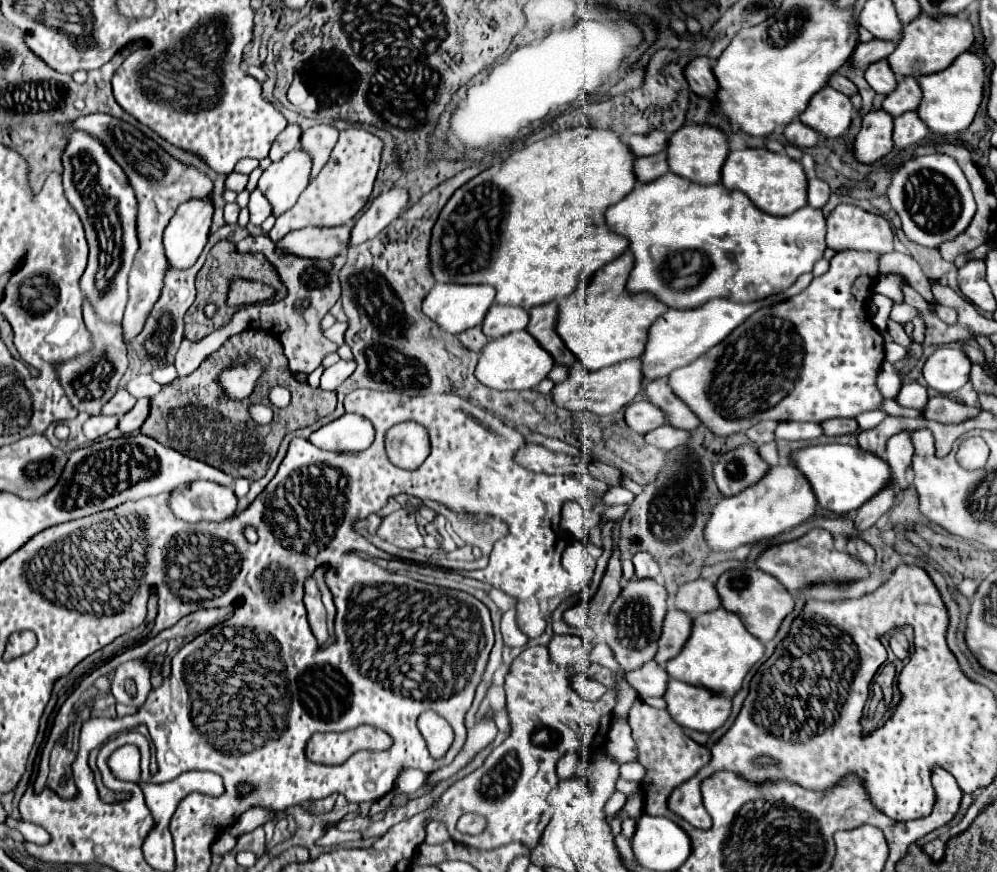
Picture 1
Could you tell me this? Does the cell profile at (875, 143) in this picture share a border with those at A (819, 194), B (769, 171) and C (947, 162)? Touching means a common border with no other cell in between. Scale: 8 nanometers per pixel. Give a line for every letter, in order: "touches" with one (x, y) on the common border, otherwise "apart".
A: apart
B: apart
C: apart

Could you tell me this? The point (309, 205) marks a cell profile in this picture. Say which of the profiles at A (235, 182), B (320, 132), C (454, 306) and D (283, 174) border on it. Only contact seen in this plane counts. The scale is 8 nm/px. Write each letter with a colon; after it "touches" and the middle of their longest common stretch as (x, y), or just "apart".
A: apart
B: touches (329, 156)
C: apart
D: touches (297, 200)

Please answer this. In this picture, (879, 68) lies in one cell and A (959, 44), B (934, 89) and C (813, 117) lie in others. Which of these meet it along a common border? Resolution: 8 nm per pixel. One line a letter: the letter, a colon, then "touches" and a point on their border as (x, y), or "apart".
A: touches (891, 68)
B: apart
C: apart

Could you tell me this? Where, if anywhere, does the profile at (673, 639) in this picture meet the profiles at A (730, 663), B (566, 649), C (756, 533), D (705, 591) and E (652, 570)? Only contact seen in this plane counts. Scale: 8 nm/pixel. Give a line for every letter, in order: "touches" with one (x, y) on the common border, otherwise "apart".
A: touches (684, 643)
B: apart
C: apart
D: touches (685, 612)
E: apart

